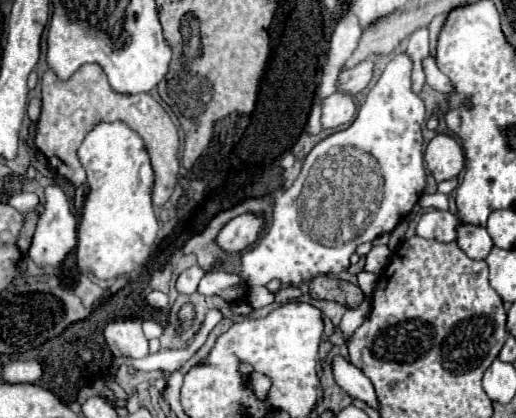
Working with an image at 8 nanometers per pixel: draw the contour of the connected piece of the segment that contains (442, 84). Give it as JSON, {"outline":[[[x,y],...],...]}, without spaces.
{"outline":[[[430,54],[424,62],[422,62],[422,66],[424,66],[424,74],[426,74],[426,82],[434,88],[434,90],[438,90],[438,92],[444,92],[444,94],[448,94],[448,92],[452,92],[452,84],[450,84],[450,80],[448,80],[448,76],[444,76],[440,70],[438,70],[438,66],[436,66],[436,60],[434,60],[434,56]]]}

